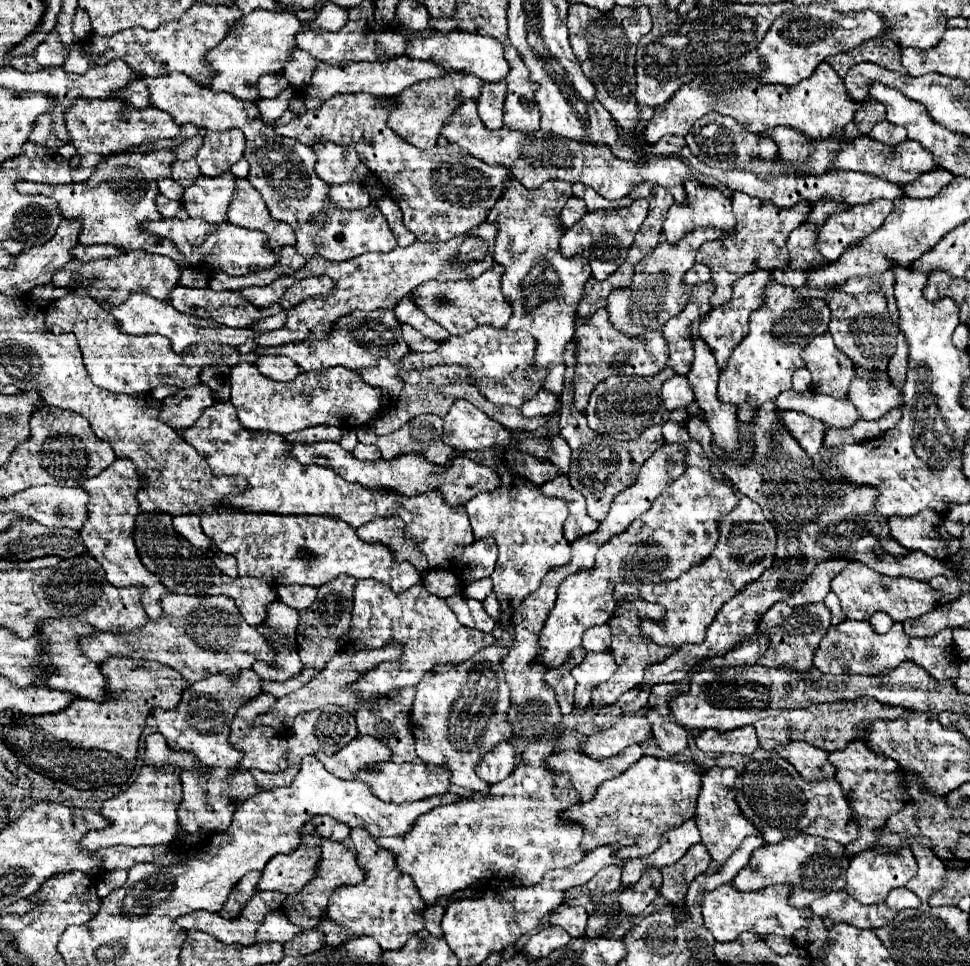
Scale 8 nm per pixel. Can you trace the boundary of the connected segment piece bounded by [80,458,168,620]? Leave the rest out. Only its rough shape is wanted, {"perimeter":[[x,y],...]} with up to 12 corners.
{"perimeter":[[116,458],[82,486],[80,528],[110,584],[144,586],[150,620],[168,590],[132,538],[140,490],[132,460]]}

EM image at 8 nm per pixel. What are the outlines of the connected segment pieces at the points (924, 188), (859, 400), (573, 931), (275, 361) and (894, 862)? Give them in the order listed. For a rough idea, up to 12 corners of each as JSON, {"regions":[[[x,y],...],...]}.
{"regions":[[[944,168],[924,172],[906,184],[908,198],[930,198],[950,184],[952,172]],[[856,378],[850,400],[864,420],[878,420],[902,404],[888,380],[870,388]],[[558,906],[550,924],[572,938],[586,932],[588,912],[580,906]],[[260,356],[260,374],[288,382],[300,366],[288,356]],[[910,848],[850,858],[846,892],[880,904],[916,876]]]}

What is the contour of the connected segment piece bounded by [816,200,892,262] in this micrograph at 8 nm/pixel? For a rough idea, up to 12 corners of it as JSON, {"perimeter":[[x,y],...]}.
{"perimeter":[[890,200],[848,206],[816,232],[818,252],[834,262],[878,230]]}

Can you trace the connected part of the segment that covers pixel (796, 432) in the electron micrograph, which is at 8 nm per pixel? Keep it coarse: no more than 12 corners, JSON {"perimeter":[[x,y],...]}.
{"perimeter":[[780,412],[808,456],[822,448],[826,426],[800,412]]}

